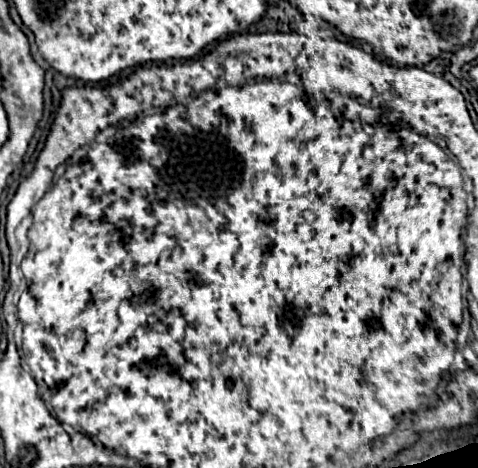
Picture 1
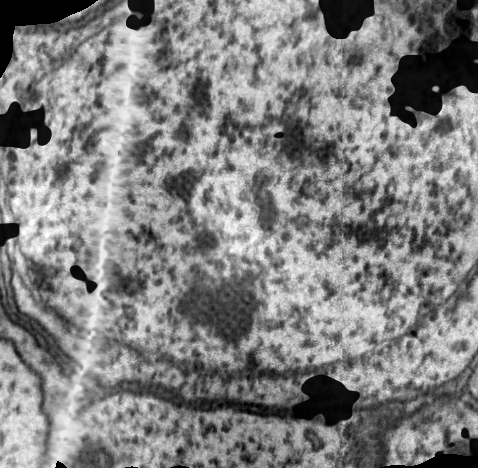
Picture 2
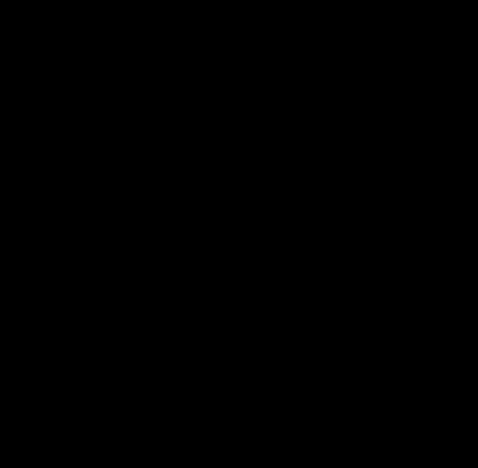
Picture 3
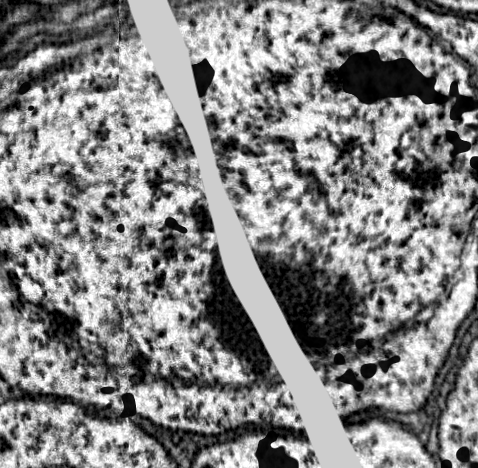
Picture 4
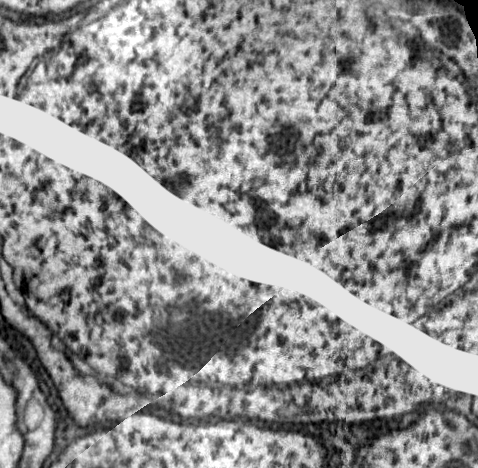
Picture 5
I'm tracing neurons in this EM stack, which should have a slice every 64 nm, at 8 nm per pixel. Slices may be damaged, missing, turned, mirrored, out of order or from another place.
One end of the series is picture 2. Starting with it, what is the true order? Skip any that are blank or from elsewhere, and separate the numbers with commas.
2, 5, 1, 4

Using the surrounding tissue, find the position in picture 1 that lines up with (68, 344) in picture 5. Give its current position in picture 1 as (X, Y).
(72, 170)

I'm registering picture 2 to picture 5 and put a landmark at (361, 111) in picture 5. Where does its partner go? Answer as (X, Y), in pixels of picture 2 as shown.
(367, 108)

